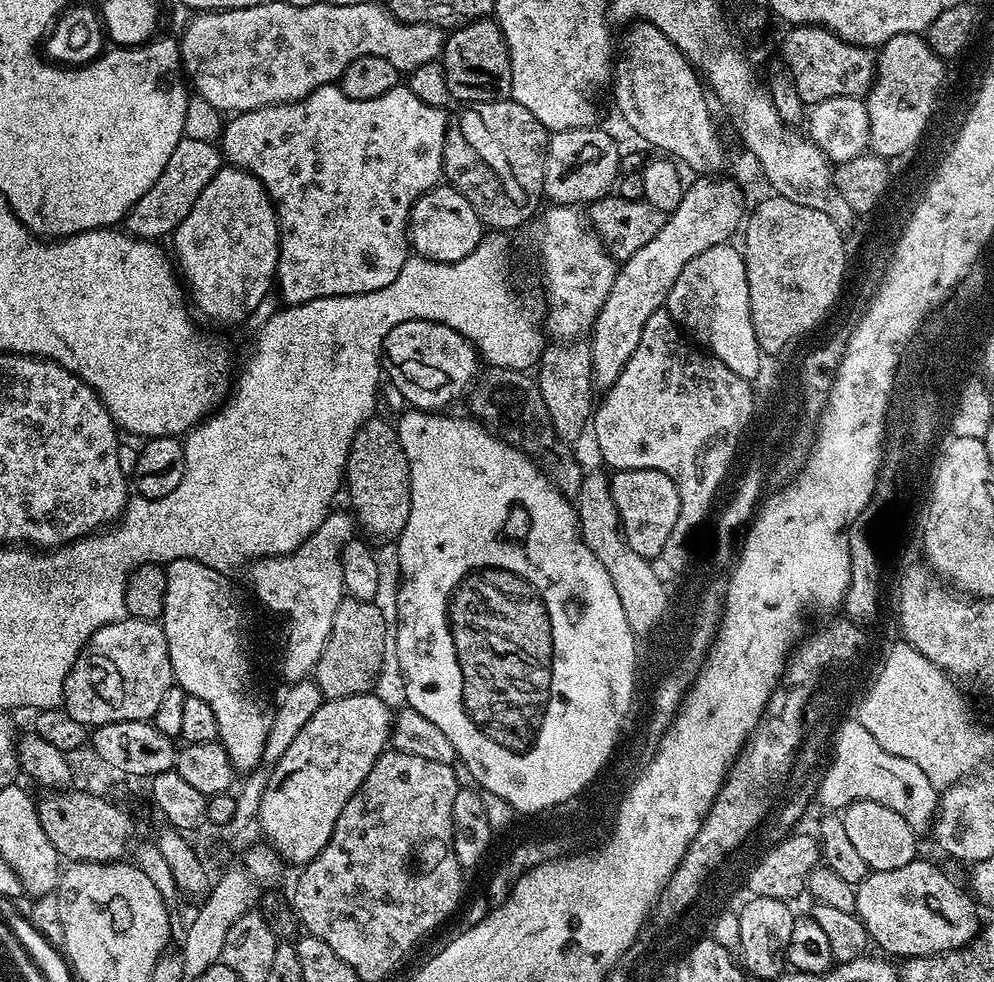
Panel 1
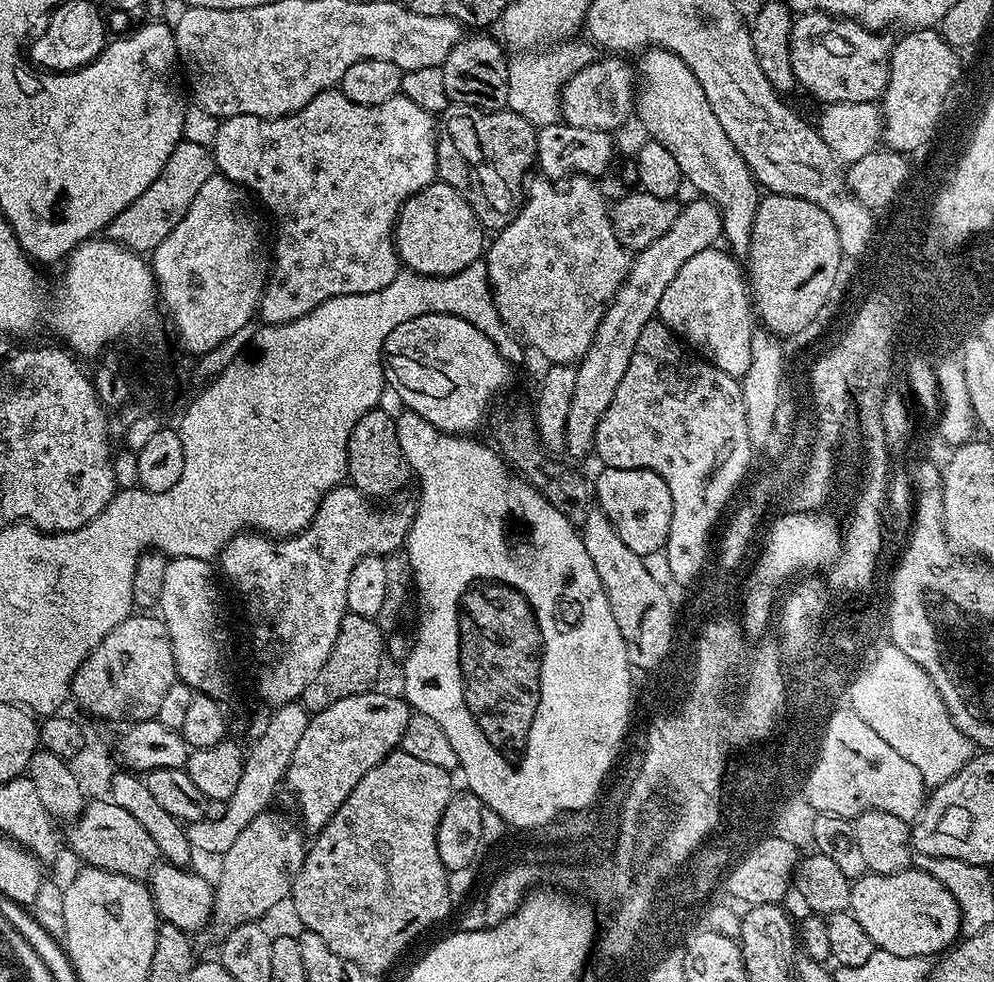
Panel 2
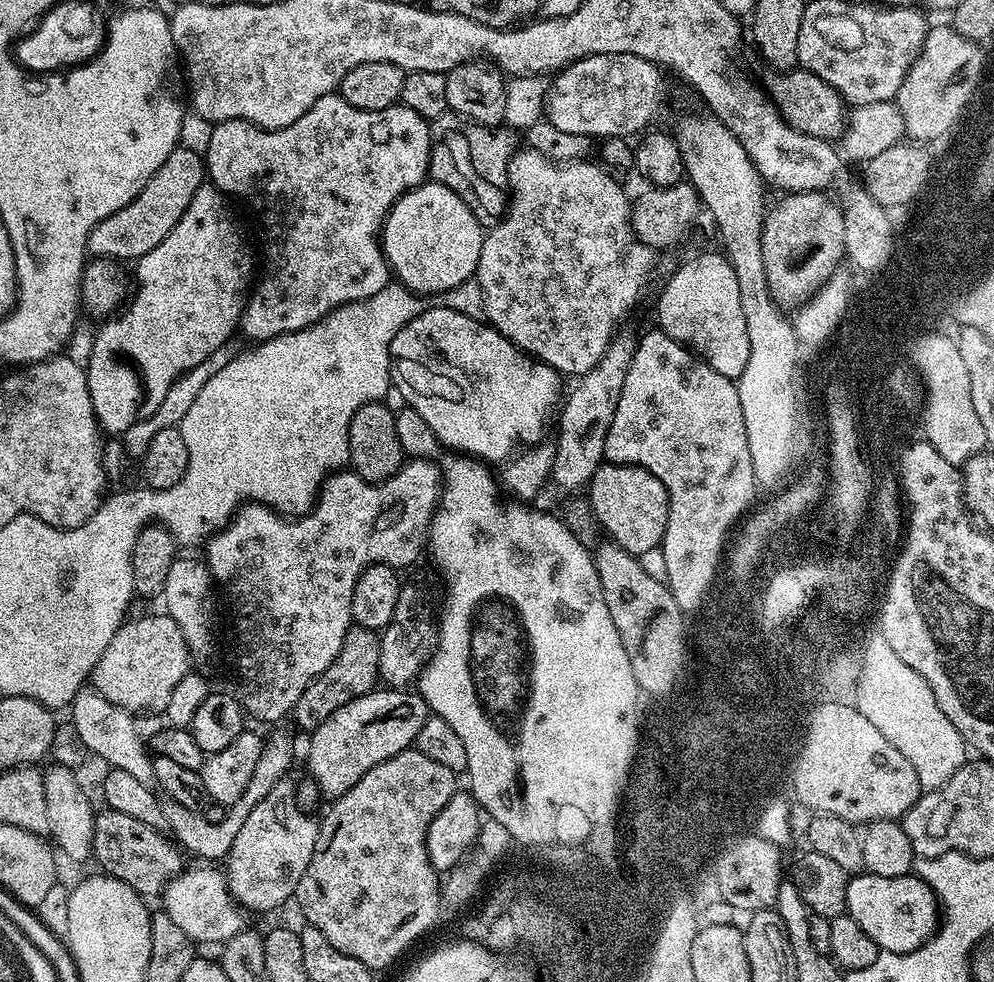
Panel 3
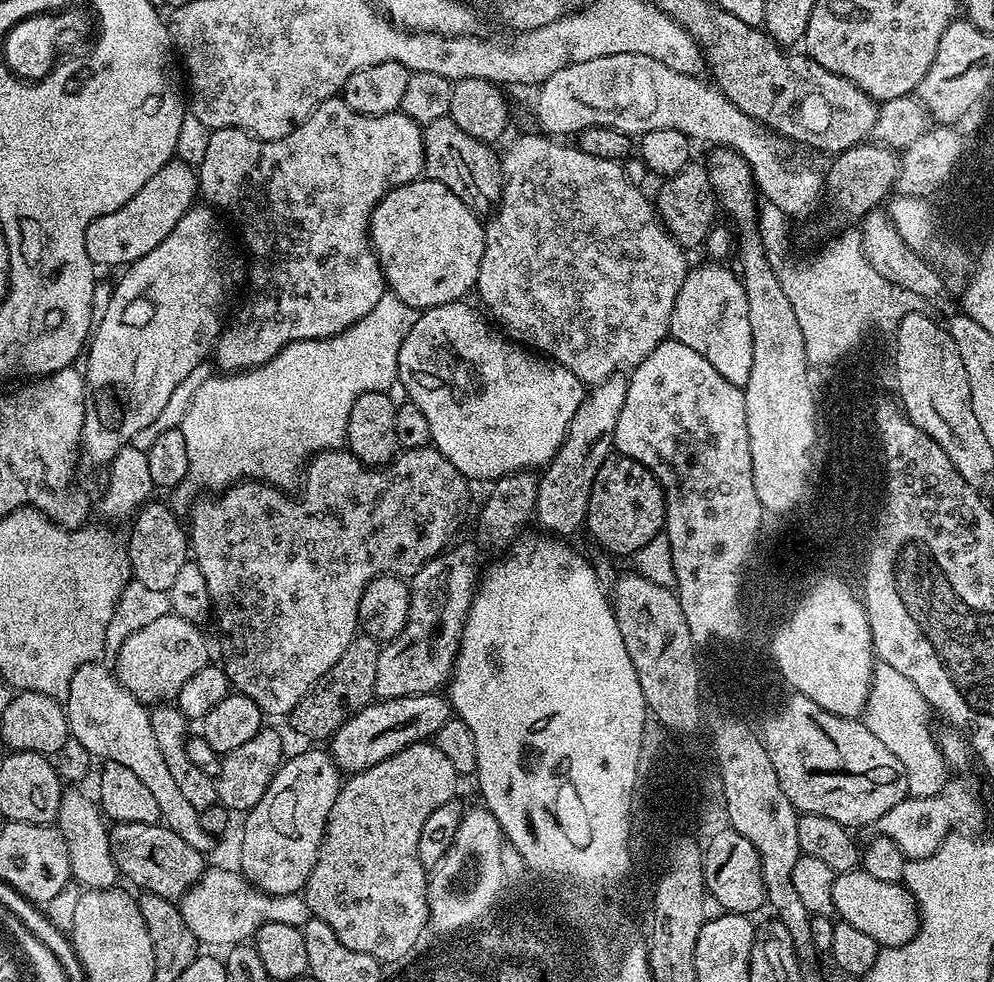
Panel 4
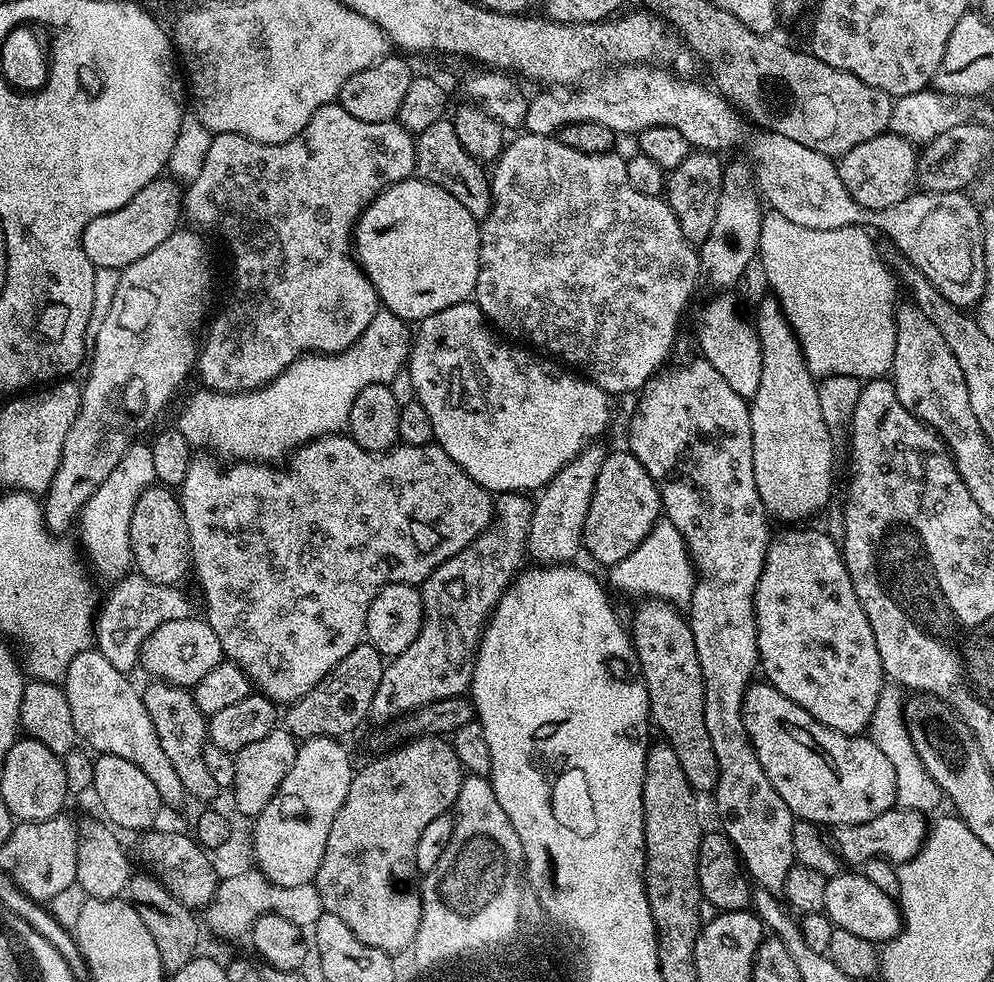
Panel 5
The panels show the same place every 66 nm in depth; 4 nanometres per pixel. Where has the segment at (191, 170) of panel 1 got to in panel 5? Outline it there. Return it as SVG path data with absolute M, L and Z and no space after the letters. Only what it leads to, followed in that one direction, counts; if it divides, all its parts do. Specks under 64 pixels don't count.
M172 178L152 180L126 206L118 206L110 214L98 214L98 218L90 221L82 234L82 250L86 250L86 258L90 258L96 269L123 270L138 262L138 258L146 258L150 250L162 246L170 234L178 231L179 220L182 220L181 185Z

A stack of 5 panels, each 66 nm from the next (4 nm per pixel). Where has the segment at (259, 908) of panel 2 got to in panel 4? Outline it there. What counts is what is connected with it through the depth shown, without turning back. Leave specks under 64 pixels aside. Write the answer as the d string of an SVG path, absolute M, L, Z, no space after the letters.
M308 746L297 756L289 755L274 774L266 794L247 812L243 835L242 862L239 871L254 887L267 895L290 895L299 893L314 870L324 827L330 818L330 810L340 793L342 773L332 761L331 755L320 746Z

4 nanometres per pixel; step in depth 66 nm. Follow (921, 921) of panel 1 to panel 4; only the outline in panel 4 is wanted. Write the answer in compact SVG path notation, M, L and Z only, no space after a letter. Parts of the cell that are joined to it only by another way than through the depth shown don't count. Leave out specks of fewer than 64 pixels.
M857 870L841 872L834 882L835 915L841 921L870 934L881 948L898 947L914 938L920 924L919 906L903 883L882 882L874 874Z

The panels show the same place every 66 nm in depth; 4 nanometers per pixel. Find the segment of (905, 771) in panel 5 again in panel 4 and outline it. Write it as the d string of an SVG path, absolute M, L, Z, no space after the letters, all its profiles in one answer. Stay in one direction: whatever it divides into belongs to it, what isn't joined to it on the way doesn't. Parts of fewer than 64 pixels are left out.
M877 663L873 667L872 685L862 722L872 731L874 738L878 738L878 742L882 742L882 746L902 762L910 796L933 796L941 792L946 783L944 753L928 729L928 715L930 709L926 698L922 698L918 686L914 686L910 678L902 678L894 666Z

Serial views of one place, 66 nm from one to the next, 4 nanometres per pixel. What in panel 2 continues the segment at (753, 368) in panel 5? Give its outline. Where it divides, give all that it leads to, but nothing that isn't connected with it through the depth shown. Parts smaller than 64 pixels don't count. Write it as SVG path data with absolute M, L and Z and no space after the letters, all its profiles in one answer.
M713 246L694 254L674 274L674 282L666 286L662 302L658 302L656 316L685 345L695 349L709 364L718 366L718 370L737 378L750 370L750 342L754 331L750 285L741 261L723 247Z

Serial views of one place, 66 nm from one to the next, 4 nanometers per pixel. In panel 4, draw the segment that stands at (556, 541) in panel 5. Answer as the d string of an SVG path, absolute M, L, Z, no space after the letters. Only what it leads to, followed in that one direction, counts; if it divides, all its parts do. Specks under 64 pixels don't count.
M620 374L587 389L582 406L578 406L570 422L562 446L539 477L534 520L544 527L541 529L545 533L568 538L571 532L579 528L581 531L585 527L590 490L594 486L594 478L598 478L598 470L602 470L602 462L613 455L614 426L618 426L618 414L622 414L622 402L626 402L627 389L627 379Z

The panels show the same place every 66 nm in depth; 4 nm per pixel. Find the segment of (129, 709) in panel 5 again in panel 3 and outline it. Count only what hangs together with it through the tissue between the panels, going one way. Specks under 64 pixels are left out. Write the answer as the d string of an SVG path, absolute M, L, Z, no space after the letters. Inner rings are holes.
M82 690L73 698L70 705L70 722L78 730L82 742L86 742L89 753L93 757L97 756L100 760L105 760L108 768L126 770L126 774L134 774L138 782L151 785L155 781L153 757L146 747L146 740L140 737L140 732L136 729L133 713L124 708L114 706L102 694L94 690ZM276 732L272 737L267 737L267 739L264 740L262 754L254 766L254 774L250 778L250 782L246 786L242 798L238 798L238 802L234 802L230 805L222 822L206 822L203 811L187 808L167 798L161 799L160 805L162 806L164 822L171 839L175 841L189 857L191 857L190 855L197 856L197 858L200 859L197 861L223 861L225 857L227 857L230 846L234 846L234 838L238 838L238 830L242 830L242 822L246 822L246 814L250 814L250 810L254 810L254 806L258 806L258 802L262 802L262 798L266 798L266 794L270 794L270 790L274 790L274 786L279 780L285 779L285 777L289 775L288 767L290 767L291 764L291 738L284 732Z

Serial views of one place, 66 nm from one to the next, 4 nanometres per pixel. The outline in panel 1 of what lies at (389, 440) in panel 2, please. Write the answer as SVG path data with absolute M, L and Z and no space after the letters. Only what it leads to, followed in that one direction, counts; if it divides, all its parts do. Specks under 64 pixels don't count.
M373 418L356 431L348 451L346 492L347 488L359 531L361 528L372 540L395 541L410 514L410 466L395 423Z

